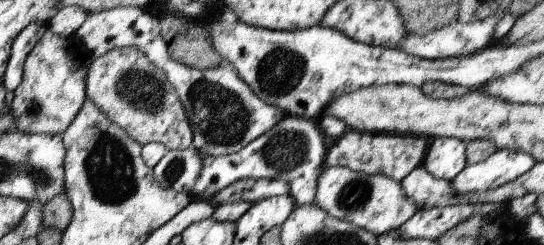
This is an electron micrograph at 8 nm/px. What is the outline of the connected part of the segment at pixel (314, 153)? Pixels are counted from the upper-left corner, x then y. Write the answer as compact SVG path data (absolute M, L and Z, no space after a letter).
M284 116L268 133L260 135L244 146L242 151L222 157L202 155L202 171L196 185L190 189L188 198L191 201L214 197L219 191L240 179L282 179L288 184L288 192L295 205L312 205L316 203L317 181L323 171L326 157L325 135L318 126L318 121L306 117Z

